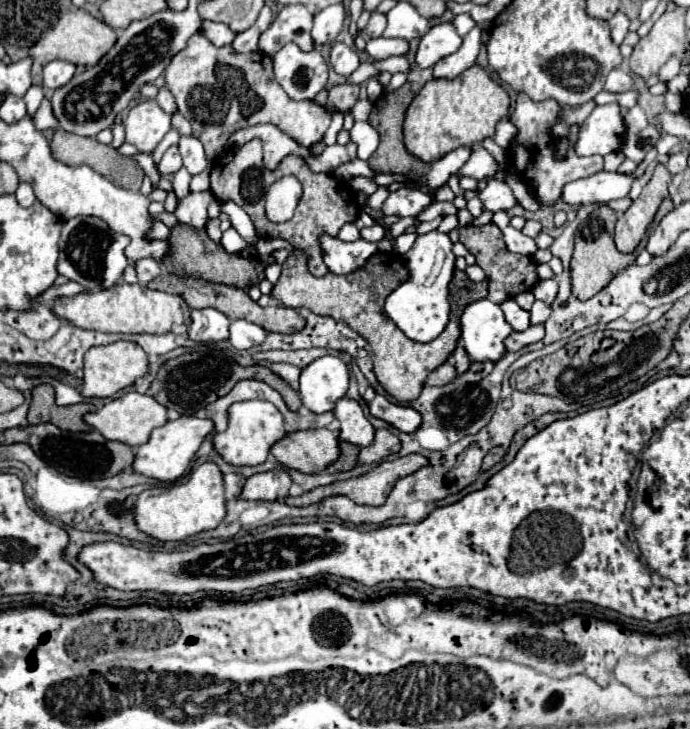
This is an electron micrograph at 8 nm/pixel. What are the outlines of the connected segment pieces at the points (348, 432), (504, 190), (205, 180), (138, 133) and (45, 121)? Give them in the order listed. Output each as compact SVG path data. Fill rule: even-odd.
M341 398L333 410L335 418L339 420L339 440L355 444L355 446L369 446L375 436L375 428L365 418L361 406L351 398Z
M495 178L491 179L483 190L465 190L463 196L465 196L465 200L478 197L486 210L509 210L519 204L517 198L513 196L511 188L503 180Z
M205 170L199 176L193 176L189 190L191 192L205 192L205 190L209 190L209 170Z
M155 100L139 102L123 120L127 142L141 152L153 152L171 128L171 116L159 108Z
M43 100L41 106L37 108L35 116L33 116L33 124L37 130L47 130L47 128L57 128L59 122L57 118L53 116L53 110L51 110L51 102L49 100Z

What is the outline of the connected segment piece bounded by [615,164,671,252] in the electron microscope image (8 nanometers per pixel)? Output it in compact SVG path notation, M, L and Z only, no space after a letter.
M657 164L653 178L643 188L641 196L631 204L631 208L625 214L619 216L615 226L615 244L621 252L633 252L635 246L643 240L661 200L669 196L669 182L671 174L663 164Z

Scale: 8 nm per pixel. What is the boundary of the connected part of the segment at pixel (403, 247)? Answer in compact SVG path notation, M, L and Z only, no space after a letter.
M403 234L403 236L399 236L397 238L397 244L395 244L395 250L399 254L407 254L407 250L413 246L415 238L417 238L417 234Z

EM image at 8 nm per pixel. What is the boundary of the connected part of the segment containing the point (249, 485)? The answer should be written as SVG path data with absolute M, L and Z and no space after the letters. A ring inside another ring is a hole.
M275 470L253 474L245 482L241 498L245 498L245 500L279 500L279 502L283 502L289 496L291 484L293 484L293 480L285 470L281 470L281 474L275 472Z

